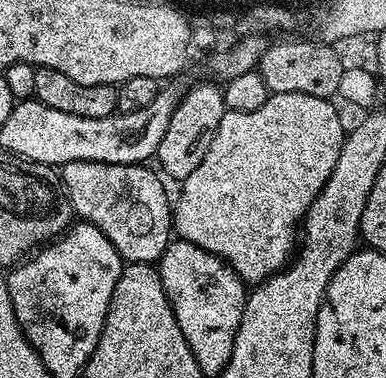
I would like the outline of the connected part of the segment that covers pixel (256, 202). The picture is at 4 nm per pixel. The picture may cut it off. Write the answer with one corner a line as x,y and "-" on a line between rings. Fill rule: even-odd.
274,92
267,97
263,106
257,110
251,110
250,112
225,111
223,122
219,122
219,130
215,130
215,138
211,138
211,146
207,146
207,154
203,154
203,162
199,162
199,167
192,174
187,174
185,180
180,181
181,193
175,196
175,203
171,208
173,213
172,231
180,239
191,242
230,264
235,270
235,274
239,274
239,278
244,280
246,285
256,286
260,284
268,276
274,276
286,264
290,263
295,252
295,241
299,236
298,229
295,230
293,227
296,224
298,227
304,221
305,212
311,206
311,202
315,202
319,190
323,190
327,178
331,178
331,170
335,170
335,161
339,158
339,150
343,146
346,135
339,124
337,104
332,99
315,98
311,94
279,94

